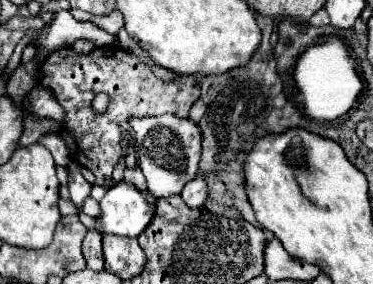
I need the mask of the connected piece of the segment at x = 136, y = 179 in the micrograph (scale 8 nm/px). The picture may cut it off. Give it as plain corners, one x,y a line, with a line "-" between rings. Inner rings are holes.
134,166
134,168
126,168
126,170
124,170
124,182
134,184
134,186
136,186
144,196
146,196
146,200
150,200
152,206
156,204
156,198
150,196
150,190
146,188
146,178
142,176
142,170
140,170
138,166

